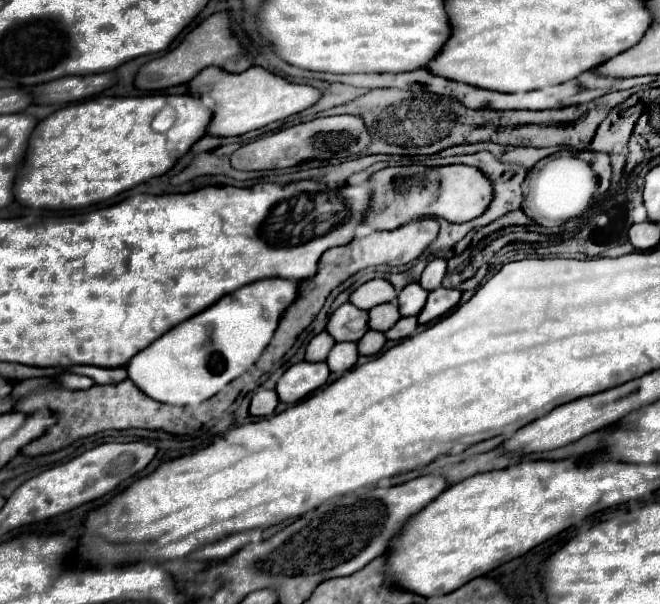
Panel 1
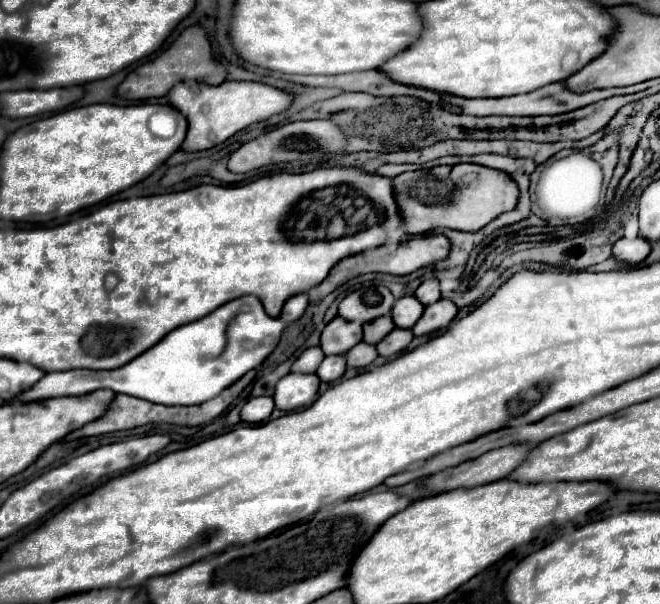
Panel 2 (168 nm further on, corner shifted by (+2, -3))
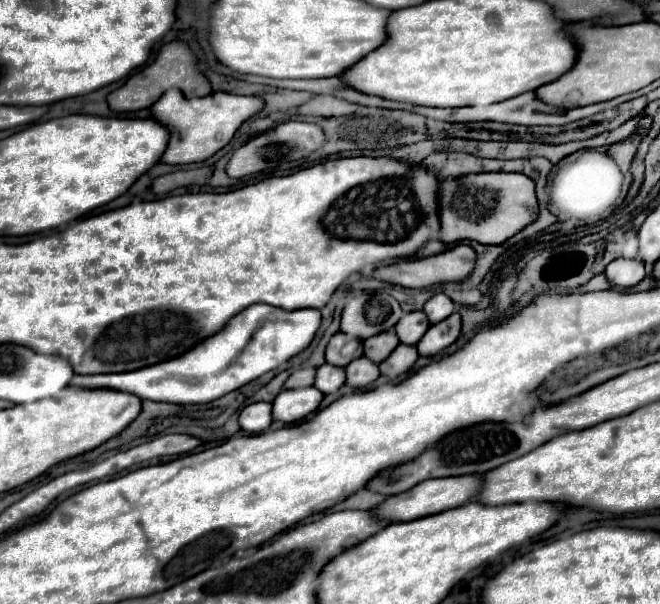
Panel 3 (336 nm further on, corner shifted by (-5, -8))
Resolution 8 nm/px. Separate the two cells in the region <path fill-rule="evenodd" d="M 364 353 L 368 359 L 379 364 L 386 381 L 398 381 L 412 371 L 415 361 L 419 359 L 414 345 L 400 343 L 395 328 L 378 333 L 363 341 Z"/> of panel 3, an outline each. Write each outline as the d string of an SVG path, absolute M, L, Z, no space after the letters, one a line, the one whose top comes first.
M395 328L389 329L389 331L378 333L369 339L363 341L364 353L368 359L371 359L374 363L379 364L387 358L393 349L400 344L398 334Z
M400 343L387 358L384 358L384 361L379 363L381 375L386 377L386 381L398 381L412 371L417 359L419 353L416 346Z

